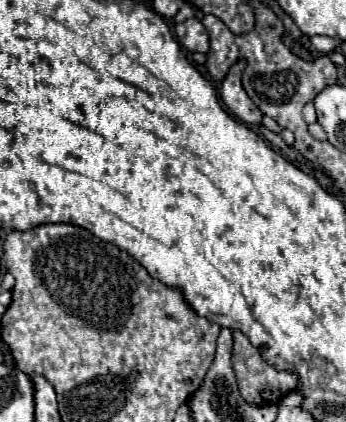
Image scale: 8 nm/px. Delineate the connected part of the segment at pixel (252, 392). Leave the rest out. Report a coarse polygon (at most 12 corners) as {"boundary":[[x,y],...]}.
{"boundary":[[239,330],[233,370],[249,404],[277,404],[295,374],[277,372]]}

